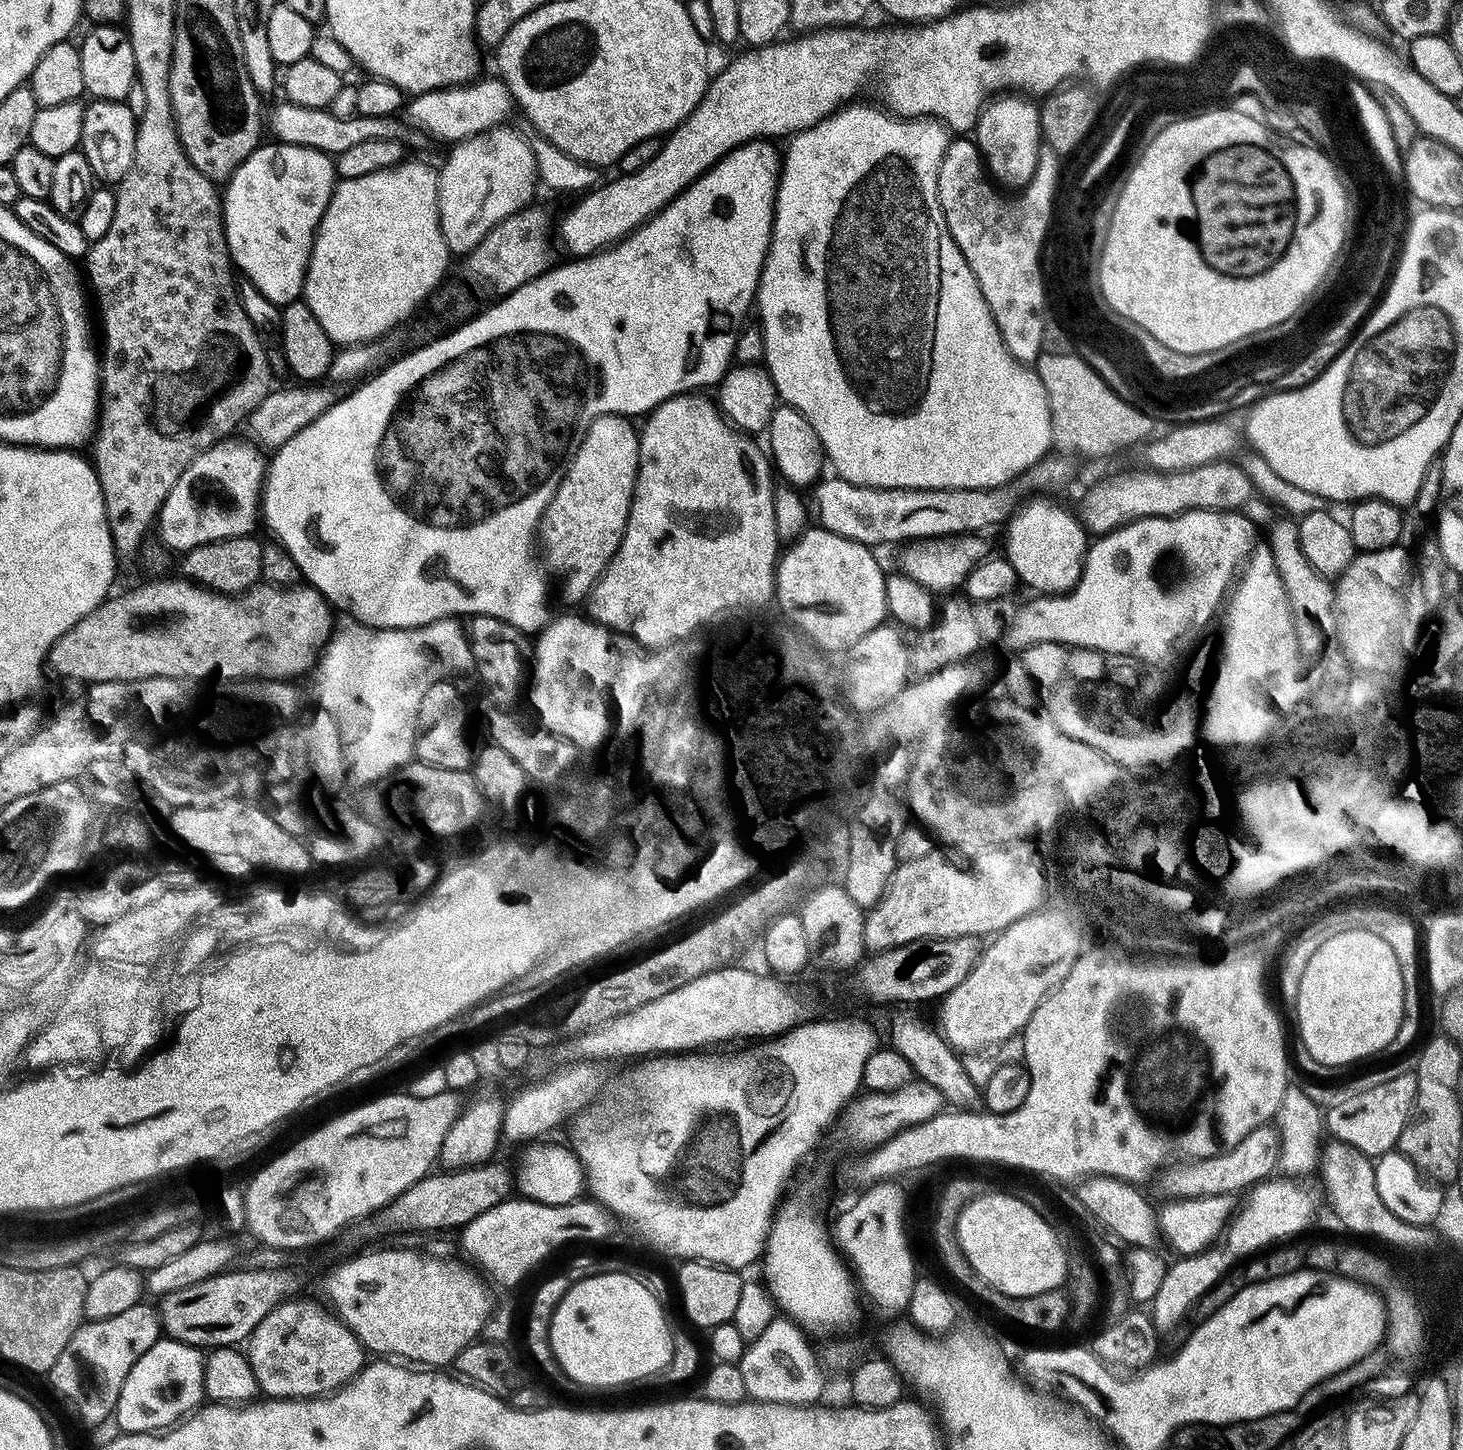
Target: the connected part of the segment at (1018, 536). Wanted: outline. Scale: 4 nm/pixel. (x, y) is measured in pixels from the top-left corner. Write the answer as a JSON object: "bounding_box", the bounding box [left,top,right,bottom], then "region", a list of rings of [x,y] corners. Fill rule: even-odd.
{"bounding_box":[1004,498,1090,594],"region":[[[1028,498],[1017,507],[1016,511],[1008,517],[1006,527],[1008,533],[1004,536],[1006,559],[1014,566],[1019,583],[1029,584],[1044,594],[1067,594],[1075,588],[1080,576],[1084,573],[1084,558],[1088,555],[1090,536],[1083,524],[1075,515],[1072,516],[1060,504],[1055,504],[1048,498]]]}

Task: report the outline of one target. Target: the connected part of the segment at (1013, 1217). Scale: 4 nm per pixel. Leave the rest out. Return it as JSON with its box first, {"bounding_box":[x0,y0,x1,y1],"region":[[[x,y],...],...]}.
{"bounding_box":[954,1190,1069,1298],"region":[[[992,1190],[975,1197],[957,1213],[954,1222],[955,1235],[960,1251],[968,1260],[968,1265],[994,1290],[1009,1298],[1038,1295],[1061,1287],[1065,1283],[1064,1278],[1069,1275],[1067,1258],[1060,1245],[1057,1229],[1055,1227],[1052,1229],[1043,1220],[1044,1218],[1041,1213],[1018,1200],[1013,1193],[1002,1194]]]}

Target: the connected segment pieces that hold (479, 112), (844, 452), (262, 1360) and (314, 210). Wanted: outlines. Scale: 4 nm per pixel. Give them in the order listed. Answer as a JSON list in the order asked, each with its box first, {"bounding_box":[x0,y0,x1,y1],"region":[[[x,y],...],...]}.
[{"bounding_box":[402,78,514,142],"region":[[[477,78],[470,84],[459,84],[457,88],[439,88],[433,92],[424,92],[421,96],[412,96],[402,109],[403,119],[430,136],[432,134],[440,140],[452,140],[451,142],[469,140],[471,136],[476,136],[480,132],[507,125],[512,108],[514,112],[512,91],[504,85],[503,79],[484,79]]]},{"bounding_box":[754,102,1053,488],"region":[[[852,102],[847,106],[827,116],[822,122],[818,122],[813,128],[808,128],[804,132],[797,132],[787,141],[788,153],[785,151],[782,156],[782,171],[776,186],[776,216],[772,219],[772,240],[768,244],[768,253],[764,259],[764,269],[760,275],[760,286],[756,289],[754,297],[755,303],[760,304],[760,318],[764,331],[764,355],[763,363],[768,369],[777,397],[787,407],[797,408],[799,412],[814,426],[818,434],[820,444],[824,448],[824,454],[829,465],[836,467],[835,475],[841,480],[866,486],[867,488],[999,488],[1000,485],[1009,483],[1016,479],[1022,472],[1028,471],[1033,464],[1049,455],[1053,447],[1052,419],[1050,418],[1050,406],[1046,398],[1046,390],[1038,378],[1038,374],[1027,363],[1016,360],[1004,345],[1002,334],[990,314],[990,306],[986,298],[982,298],[982,290],[954,238],[950,238],[946,218],[940,209],[938,202],[938,170],[942,158],[948,149],[950,133],[939,120],[931,118],[893,118],[887,111],[879,107],[871,108],[868,104]]]},{"bounding_box":[246,1298,366,1400],"region":[[[289,1298],[270,1310],[270,1314],[266,1314],[266,1318],[254,1326],[246,1341],[248,1365],[256,1379],[256,1387],[265,1397],[273,1400],[311,1400],[314,1396],[327,1396],[329,1392],[349,1384],[366,1363],[364,1345],[335,1312],[325,1307],[319,1299],[296,1299]]]},{"bounding_box":[223,143,338,306],"region":[[[261,143],[223,185],[224,233],[233,265],[248,275],[245,276],[247,283],[253,284],[270,302],[283,306],[293,304],[304,295],[304,279],[312,257],[316,228],[324,217],[338,177],[333,157],[327,152],[297,144],[271,143]]]}]

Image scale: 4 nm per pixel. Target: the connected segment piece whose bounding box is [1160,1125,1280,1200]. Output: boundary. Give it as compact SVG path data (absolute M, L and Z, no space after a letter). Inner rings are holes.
M1264 1125L1255 1128L1250 1134L1232 1148L1223 1149L1218 1155L1191 1162L1180 1162L1172 1169L1169 1167L1160 1182L1160 1192L1165 1199L1196 1198L1206 1195L1238 1194L1254 1184L1273 1175L1280 1149L1280 1139L1273 1127Z

